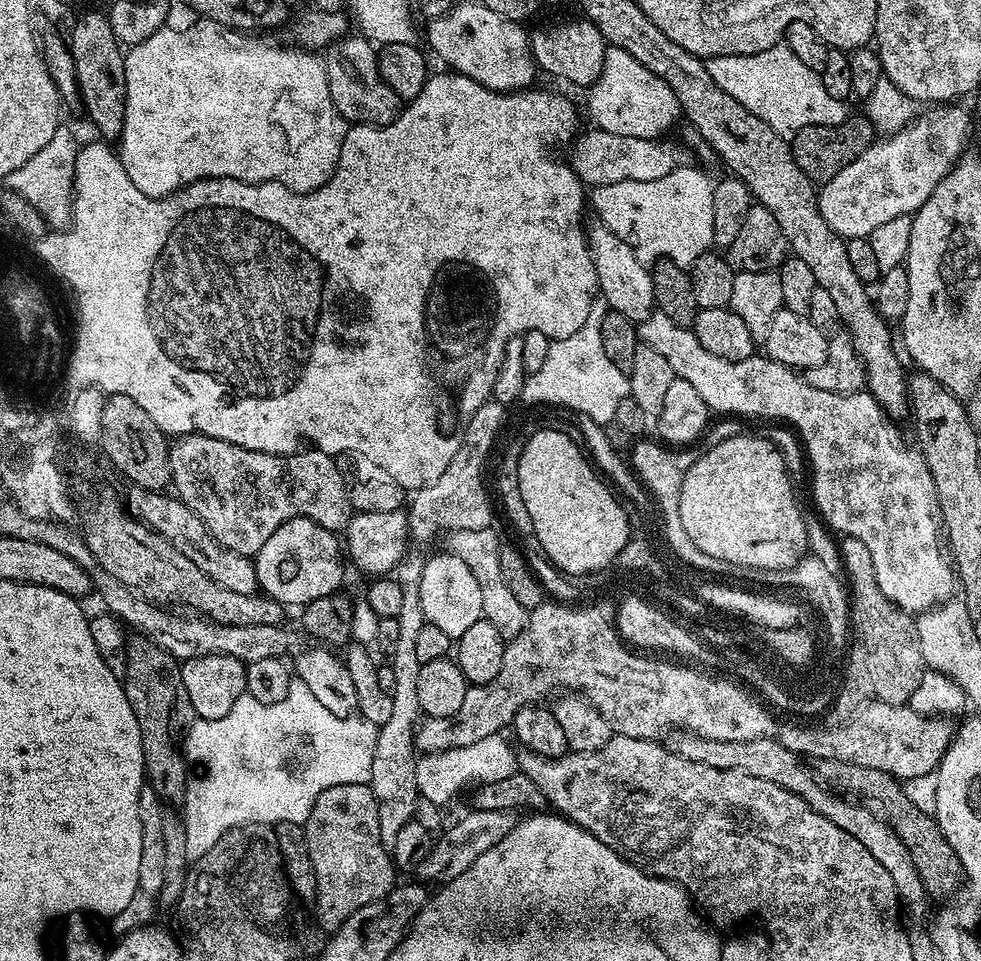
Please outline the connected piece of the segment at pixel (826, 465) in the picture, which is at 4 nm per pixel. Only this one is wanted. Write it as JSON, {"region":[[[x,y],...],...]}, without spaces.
{"region":[[[659,310],[639,321],[638,336],[643,343],[654,346],[658,354],[665,356],[677,377],[690,382],[713,413],[722,412],[720,414],[737,418],[757,416],[760,420],[783,422],[794,429],[806,453],[810,476],[812,472],[812,500],[817,510],[834,531],[840,532],[841,537],[853,536],[866,544],[874,558],[878,590],[882,590],[888,601],[904,612],[919,614],[953,595],[954,568],[946,555],[945,545],[944,548],[940,545],[942,524],[938,519],[938,497],[932,477],[928,475],[921,457],[913,449],[913,453],[908,449],[903,434],[892,429],[893,421],[884,415],[879,402],[867,391],[843,396],[830,390],[818,390],[806,383],[803,375],[776,360],[769,360],[764,354],[753,354],[745,360],[718,358],[698,342],[691,328],[670,322],[670,318]]]}

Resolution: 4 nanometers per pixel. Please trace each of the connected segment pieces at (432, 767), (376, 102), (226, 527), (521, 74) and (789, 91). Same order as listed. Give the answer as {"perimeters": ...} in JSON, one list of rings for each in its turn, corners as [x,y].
{"perimeters":[[[[503,735],[490,736],[474,745],[447,749],[432,755],[421,755],[416,762],[417,790],[432,804],[448,804],[467,784],[479,786],[502,778],[510,778],[518,770],[517,749],[511,748]]],[[[352,34],[327,49],[326,67],[330,82],[330,98],[334,98],[334,106],[342,113],[349,125],[353,124],[389,124],[394,122],[402,111],[402,101],[380,73],[378,56],[371,52],[369,45],[359,35]]],[[[189,432],[186,436],[175,437],[168,445],[168,465],[172,471],[170,484],[173,489],[176,487],[174,492],[178,499],[204,520],[209,534],[222,547],[252,558],[266,546],[266,538],[287,520],[305,516],[337,534],[343,533],[352,521],[354,509],[341,465],[319,448],[309,447],[307,451],[277,454],[246,450],[225,440],[203,436],[201,432]]],[[[479,2],[449,7],[444,16],[427,25],[427,47],[445,60],[451,71],[469,76],[482,86],[495,92],[514,92],[533,87],[532,79],[538,75],[538,67],[532,55],[530,36],[524,33],[519,23],[494,14]]],[[[783,42],[758,54],[714,56],[707,65],[710,78],[714,78],[719,88],[726,90],[734,102],[742,102],[750,114],[762,118],[766,126],[782,137],[791,137],[806,126],[840,124],[850,115],[849,105],[838,98],[830,98],[826,86],[822,86],[820,74],[804,65]]]]}

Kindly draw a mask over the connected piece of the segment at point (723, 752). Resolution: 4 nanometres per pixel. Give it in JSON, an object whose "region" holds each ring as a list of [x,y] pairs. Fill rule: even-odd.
{"region":[[[687,730],[681,731],[679,734],[681,736],[676,736],[670,741],[670,747],[682,758],[722,770],[745,772],[754,778],[766,778],[770,782],[790,790],[795,796],[802,797],[814,811],[822,813],[838,827],[858,838],[878,858],[878,862],[882,862],[882,866],[886,866],[890,878],[894,878],[894,886],[900,895],[900,903],[907,919],[909,916],[912,920],[920,920],[927,914],[928,903],[930,903],[928,891],[925,890],[922,878],[914,866],[908,847],[901,842],[898,834],[894,834],[894,830],[890,830],[890,826],[884,823],[867,804],[857,802],[847,795],[837,794],[821,784],[816,779],[813,769],[809,765],[807,768],[803,764],[805,761],[797,753],[790,751],[785,744],[774,739],[746,740],[744,742],[707,740]]]}

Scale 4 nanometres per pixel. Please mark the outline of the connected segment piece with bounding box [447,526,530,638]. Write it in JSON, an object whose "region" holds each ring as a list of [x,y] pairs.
{"region":[[[489,526],[482,530],[456,530],[451,533],[448,540],[447,551],[453,556],[462,558],[466,566],[474,570],[474,578],[478,578],[478,586],[482,590],[483,619],[489,620],[506,638],[511,638],[524,631],[528,625],[529,609],[514,598],[510,586],[502,578],[502,562],[500,561],[500,546],[502,537],[495,532],[495,527]]]}

